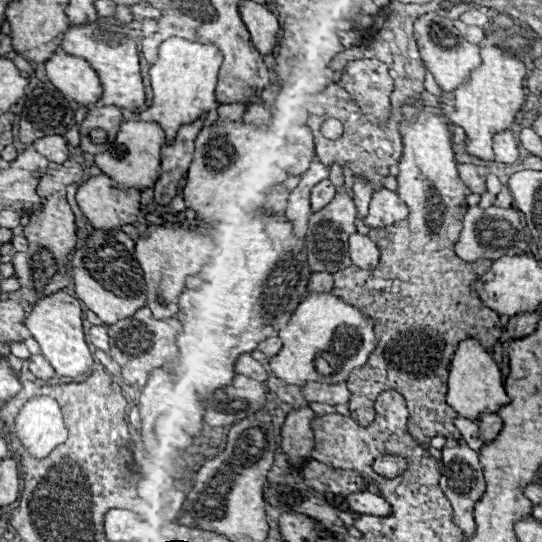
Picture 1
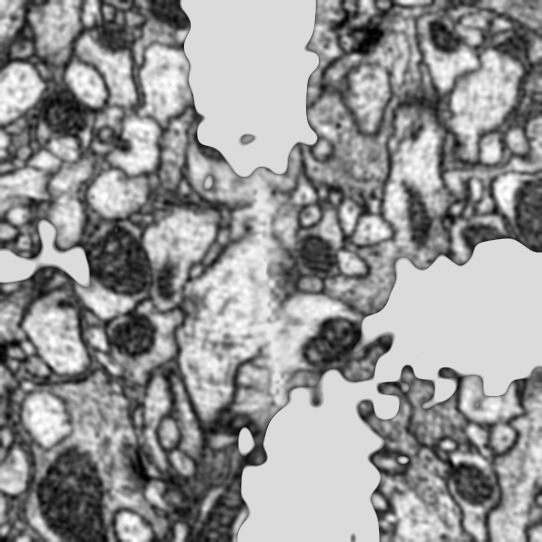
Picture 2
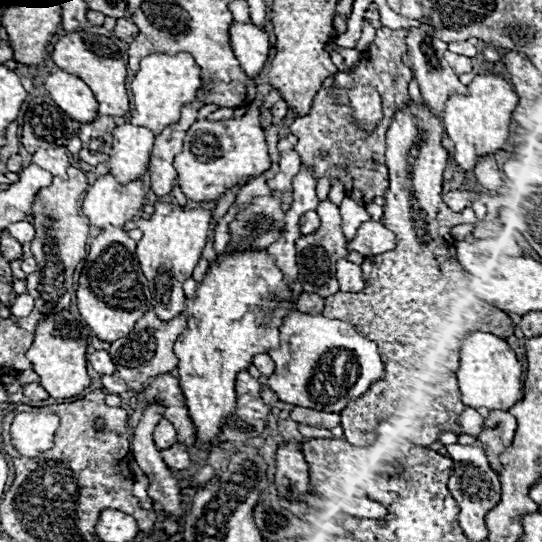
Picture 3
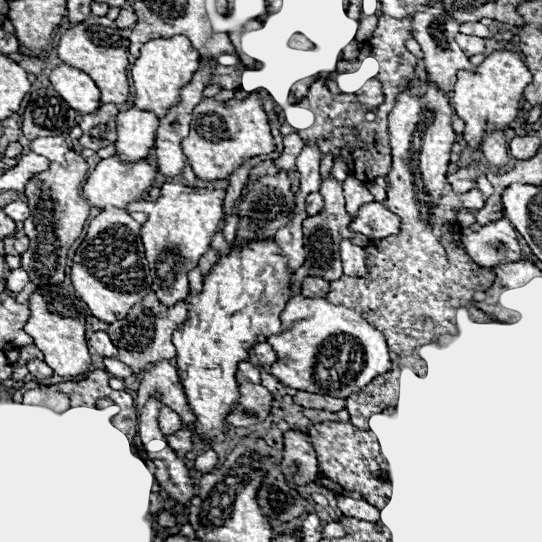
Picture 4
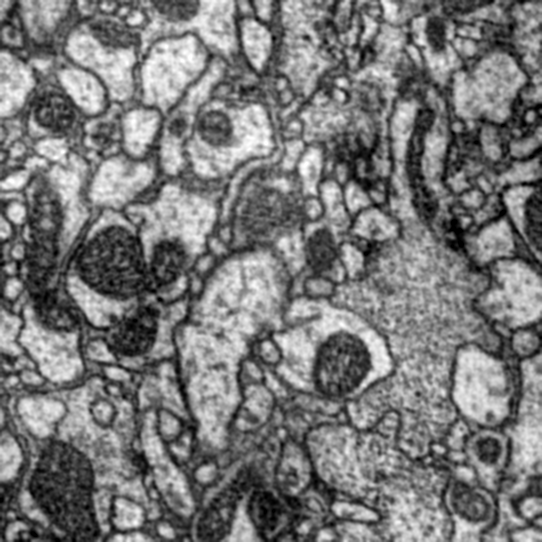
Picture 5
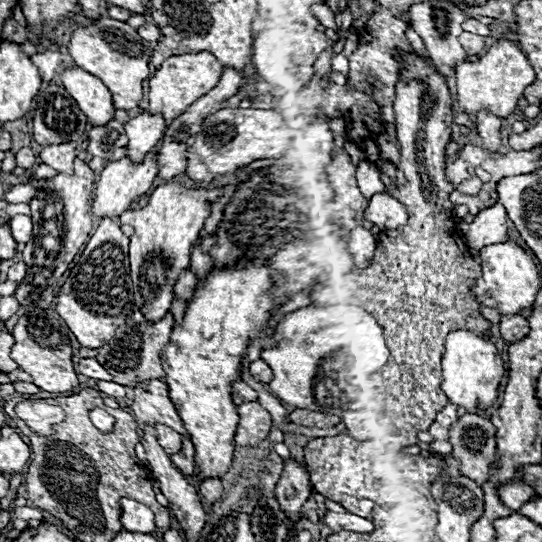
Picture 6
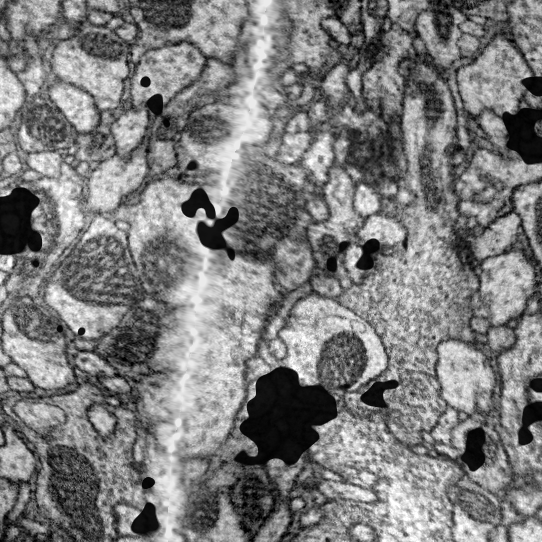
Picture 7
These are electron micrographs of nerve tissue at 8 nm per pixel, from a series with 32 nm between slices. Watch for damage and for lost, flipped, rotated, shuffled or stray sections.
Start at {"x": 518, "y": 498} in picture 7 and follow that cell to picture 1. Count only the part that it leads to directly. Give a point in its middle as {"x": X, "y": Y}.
{"x": 539, "y": 494}

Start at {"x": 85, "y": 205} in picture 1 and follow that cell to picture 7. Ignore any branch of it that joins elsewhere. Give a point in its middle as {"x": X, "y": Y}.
{"x": 111, "y": 182}

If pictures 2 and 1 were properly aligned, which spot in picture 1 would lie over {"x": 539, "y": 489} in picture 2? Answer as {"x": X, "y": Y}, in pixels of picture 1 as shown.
{"x": 525, "y": 482}

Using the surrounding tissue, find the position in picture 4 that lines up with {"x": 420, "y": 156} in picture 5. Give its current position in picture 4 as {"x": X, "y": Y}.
{"x": 421, "y": 154}

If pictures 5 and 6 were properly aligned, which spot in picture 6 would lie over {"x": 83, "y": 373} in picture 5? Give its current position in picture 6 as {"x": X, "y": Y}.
{"x": 77, "y": 385}

